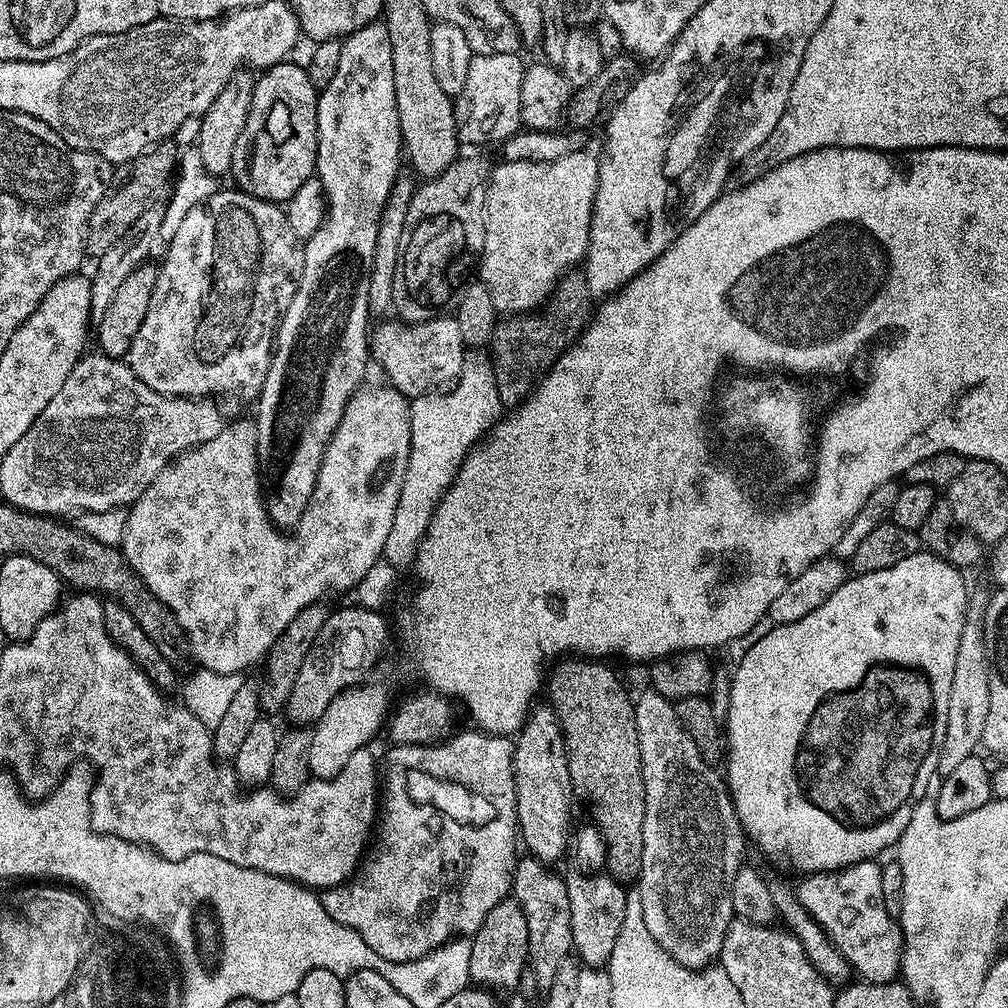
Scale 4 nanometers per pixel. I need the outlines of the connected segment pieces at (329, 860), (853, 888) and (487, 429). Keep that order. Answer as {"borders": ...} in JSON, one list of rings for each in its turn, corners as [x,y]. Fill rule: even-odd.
{"borders":[[[[349,766],[338,770],[336,776],[331,776],[328,780],[317,780],[310,778],[297,792],[285,794],[277,792],[271,786],[260,786],[256,792],[256,860],[252,860],[250,866],[259,872],[266,872],[270,876],[281,876],[283,880],[292,880],[296,884],[302,884],[306,888],[313,890],[327,890],[336,888],[351,877],[352,873],[360,867],[361,859],[369,847],[370,837],[374,832],[374,825],[378,820],[378,801],[381,799],[382,790],[386,786],[385,770],[382,766],[376,768],[355,768]]],[[[875,859],[863,860],[835,872],[814,872],[805,875],[800,885],[794,888],[794,893],[801,906],[816,920],[831,940],[843,959],[857,972],[861,981],[870,984],[885,984],[900,976],[900,961],[904,958],[904,936],[900,933],[897,917],[886,910],[886,902],[882,902],[881,865]]],[[[465,359],[460,377],[443,394],[417,396],[411,401],[410,458],[400,487],[394,518],[426,522],[436,513],[444,492],[464,465],[469,453],[496,427],[502,416],[496,375],[487,359]],[[448,392],[448,393],[447,393]],[[444,395],[445,396],[440,396]]]]}

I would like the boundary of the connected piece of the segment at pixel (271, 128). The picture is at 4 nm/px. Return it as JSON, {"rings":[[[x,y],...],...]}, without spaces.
{"rings":[[[293,62],[275,64],[273,68],[263,69],[263,71],[255,77],[252,85],[250,114],[246,118],[246,126],[242,126],[242,134],[238,134],[238,146],[234,146],[234,162],[232,163],[232,171],[230,173],[231,179],[236,179],[235,187],[239,189],[239,191],[246,192],[250,196],[256,196],[260,200],[287,202],[298,190],[298,186],[302,186],[302,182],[313,179],[316,171],[316,102],[318,99],[318,90],[310,82],[307,67],[300,65],[299,68],[298,65],[292,63]]]}

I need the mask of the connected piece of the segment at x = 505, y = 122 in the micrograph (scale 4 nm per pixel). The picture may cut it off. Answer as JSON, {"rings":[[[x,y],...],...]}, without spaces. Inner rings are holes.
{"rings":[[[517,53],[473,55],[470,74],[460,96],[455,97],[456,127],[465,145],[484,144],[491,134],[497,142],[503,142],[515,132],[521,131],[520,107],[522,106],[522,78],[526,67]]]}

